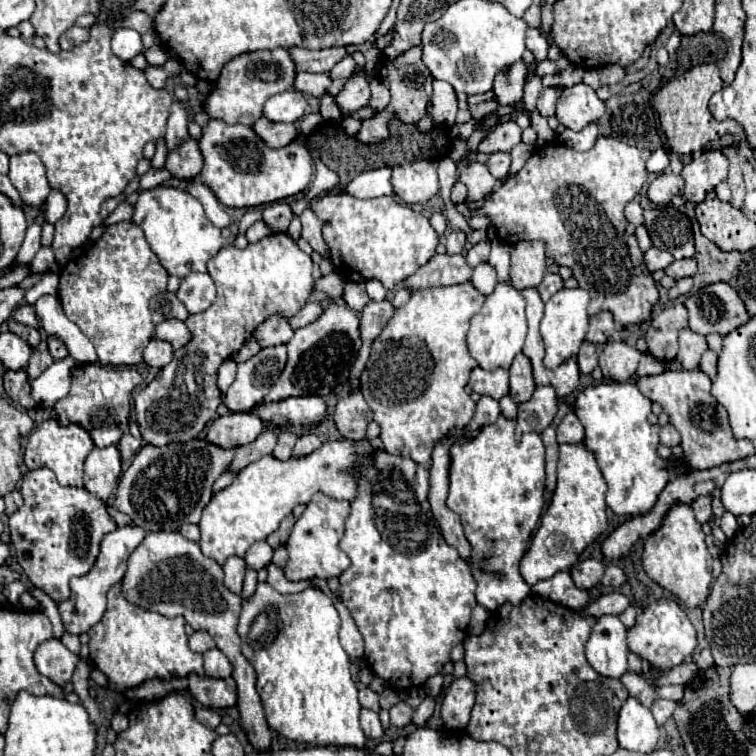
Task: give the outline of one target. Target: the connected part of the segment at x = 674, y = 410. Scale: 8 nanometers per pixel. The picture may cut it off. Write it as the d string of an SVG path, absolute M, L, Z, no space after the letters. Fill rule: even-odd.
M701 369L665 371L653 377L639 377L635 385L645 397L663 407L663 411L671 419L671 425L675 425L681 433L681 449L691 469L711 469L723 463L755 455L751 439L737 439L733 435L727 411L711 395L711 379Z

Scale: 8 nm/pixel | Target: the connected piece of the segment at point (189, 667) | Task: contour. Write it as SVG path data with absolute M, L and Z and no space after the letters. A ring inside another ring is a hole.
M121 581L107 593L107 611L103 619L89 629L91 661L109 679L109 689L125 691L141 685L153 677L187 677L189 673L203 675L203 655L195 653L187 645L185 619L165 617L147 609L141 609L127 601L121 593Z

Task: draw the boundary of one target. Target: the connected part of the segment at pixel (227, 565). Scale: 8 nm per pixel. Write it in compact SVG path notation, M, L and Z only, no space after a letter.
M229 557L223 563L223 571L225 571L225 587L233 593L241 593L243 587L243 575L245 575L245 561L241 557Z

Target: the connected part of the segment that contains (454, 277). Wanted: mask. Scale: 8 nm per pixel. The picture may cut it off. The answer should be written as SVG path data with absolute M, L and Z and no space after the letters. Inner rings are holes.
M435 255L427 261L427 265L405 279L405 287L409 291L419 291L429 287L459 285L469 281L471 275L473 269L467 265L463 255Z

